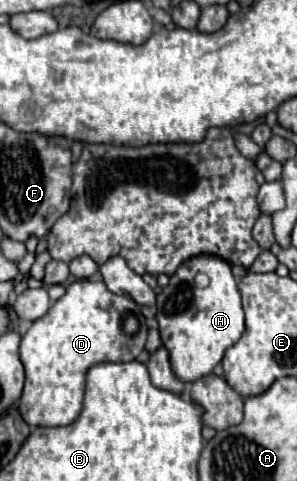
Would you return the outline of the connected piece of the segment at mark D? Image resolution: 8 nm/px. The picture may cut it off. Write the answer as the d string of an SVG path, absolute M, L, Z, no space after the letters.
M101 279L73 281L47 315L33 321L21 337L19 353L25 367L25 389L17 405L21 417L31 427L73 423L81 413L87 369L103 361L133 361L143 351L145 341L145 317L131 297L111 293Z

